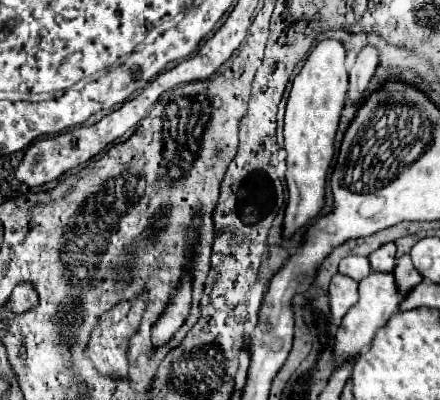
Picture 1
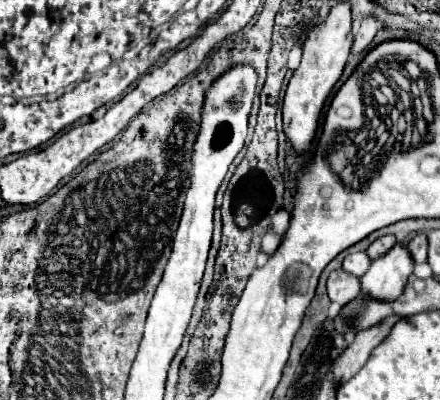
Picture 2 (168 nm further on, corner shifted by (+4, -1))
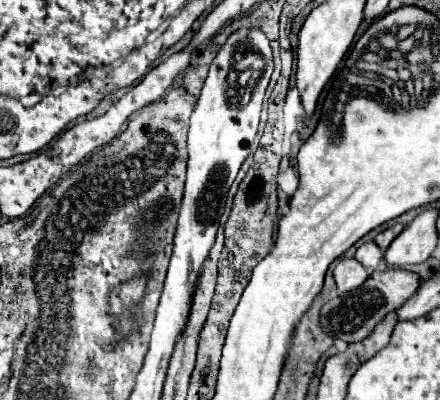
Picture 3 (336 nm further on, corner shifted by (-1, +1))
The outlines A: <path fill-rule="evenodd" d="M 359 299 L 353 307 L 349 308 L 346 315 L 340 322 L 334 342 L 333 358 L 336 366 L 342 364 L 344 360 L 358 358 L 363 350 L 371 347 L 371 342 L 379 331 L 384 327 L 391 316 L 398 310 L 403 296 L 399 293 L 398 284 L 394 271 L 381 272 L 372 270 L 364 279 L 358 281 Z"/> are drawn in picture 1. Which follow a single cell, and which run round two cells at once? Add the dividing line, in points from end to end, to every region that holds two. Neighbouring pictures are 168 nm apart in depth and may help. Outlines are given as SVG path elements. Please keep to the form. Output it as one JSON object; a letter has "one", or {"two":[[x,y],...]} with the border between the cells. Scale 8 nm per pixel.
{"A":"one"}

